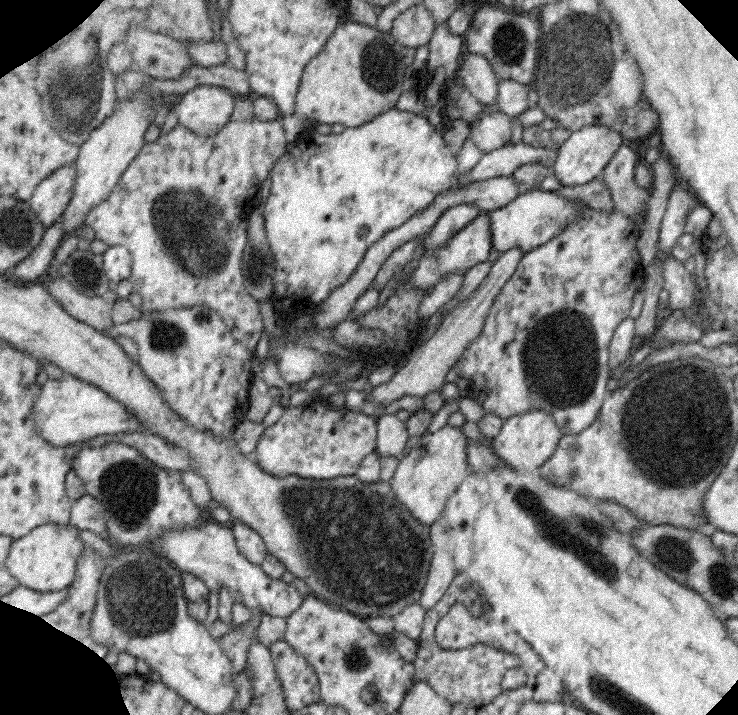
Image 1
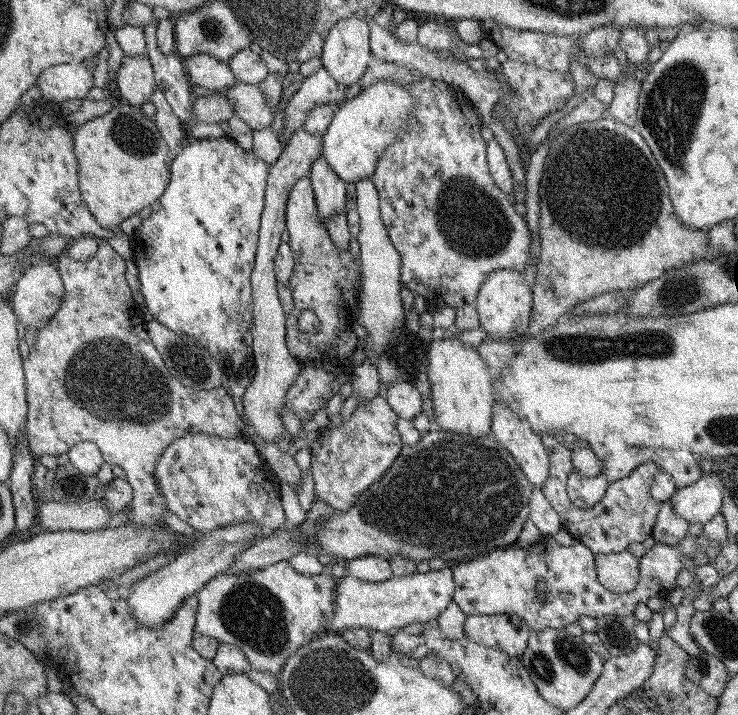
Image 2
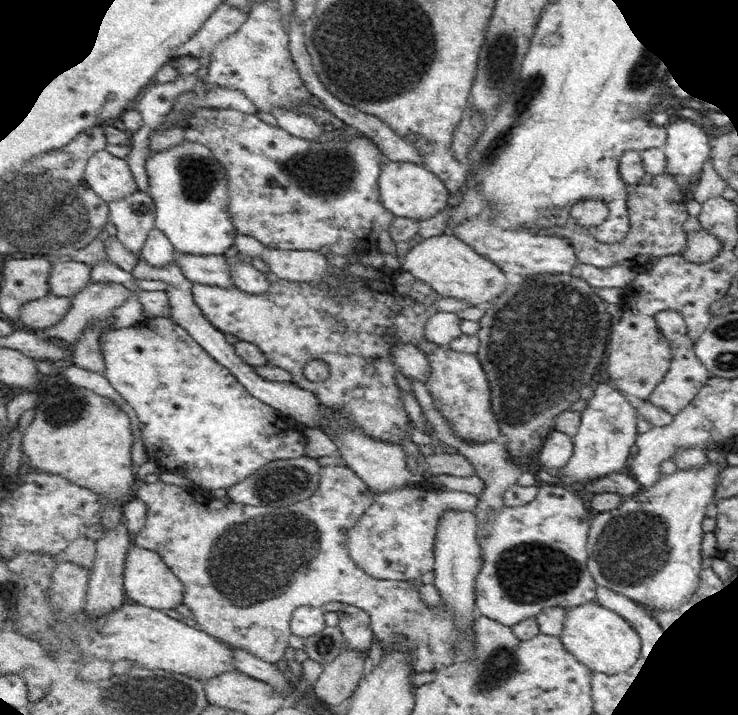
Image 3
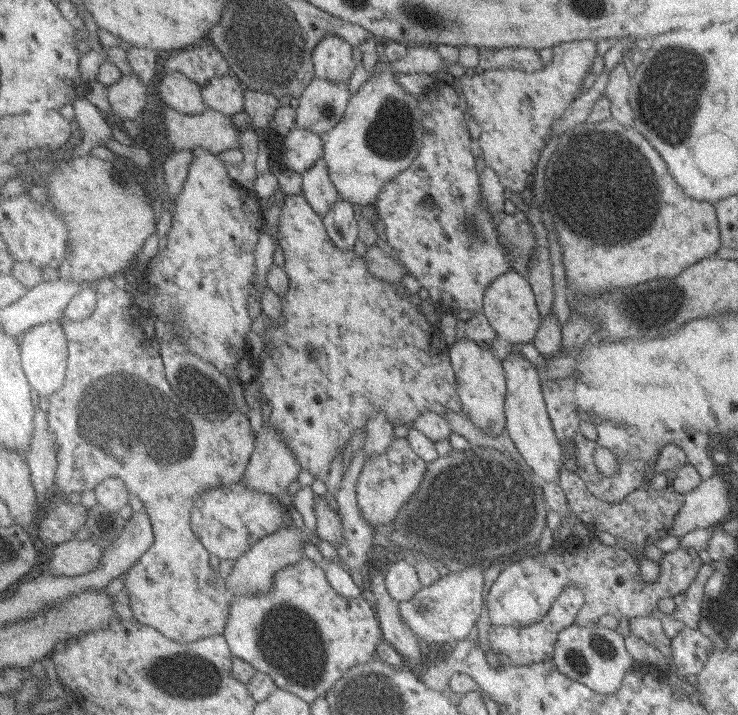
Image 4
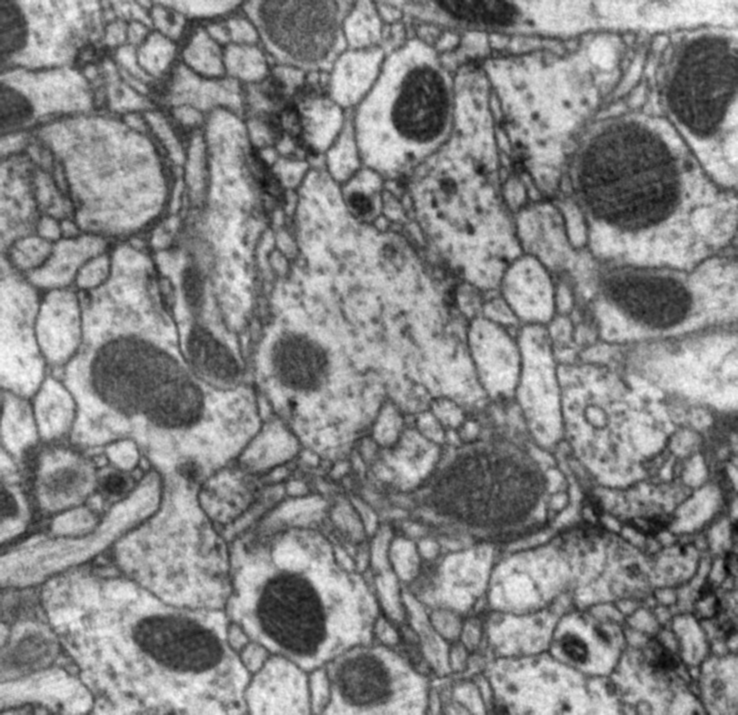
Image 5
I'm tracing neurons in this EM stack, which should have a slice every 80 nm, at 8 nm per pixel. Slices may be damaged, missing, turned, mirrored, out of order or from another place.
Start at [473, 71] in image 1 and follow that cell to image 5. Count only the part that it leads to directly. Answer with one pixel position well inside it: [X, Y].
[202, 53]

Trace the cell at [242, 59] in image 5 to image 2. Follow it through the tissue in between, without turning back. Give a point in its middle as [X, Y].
[250, 68]

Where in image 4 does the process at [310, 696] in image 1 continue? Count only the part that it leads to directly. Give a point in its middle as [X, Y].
[516, 647]

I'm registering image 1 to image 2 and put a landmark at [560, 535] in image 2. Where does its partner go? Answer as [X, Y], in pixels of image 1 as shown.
[408, 646]

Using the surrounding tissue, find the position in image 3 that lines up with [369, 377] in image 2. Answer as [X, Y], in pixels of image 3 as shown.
[399, 344]

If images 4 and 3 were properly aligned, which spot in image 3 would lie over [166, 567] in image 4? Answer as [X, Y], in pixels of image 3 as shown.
[396, 621]

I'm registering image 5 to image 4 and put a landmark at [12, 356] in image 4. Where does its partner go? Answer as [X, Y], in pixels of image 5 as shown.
[27, 314]

